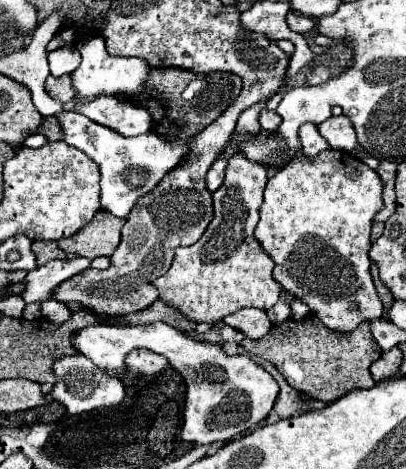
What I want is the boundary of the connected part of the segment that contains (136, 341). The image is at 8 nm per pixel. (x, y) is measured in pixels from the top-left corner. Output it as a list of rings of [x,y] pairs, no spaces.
[[[150,323],[138,327],[90,325],[74,337],[74,347],[78,347],[82,355],[86,355],[100,371],[110,377],[122,377],[126,373],[124,359],[132,349],[144,347],[166,355],[168,361],[172,361],[172,367],[180,371],[186,381],[182,439],[190,443],[210,445],[214,441],[232,441],[236,437],[242,437],[250,431],[250,427],[266,419],[278,397],[278,383],[274,377],[250,361],[248,355],[228,357],[218,345],[194,341],[166,323]]]

